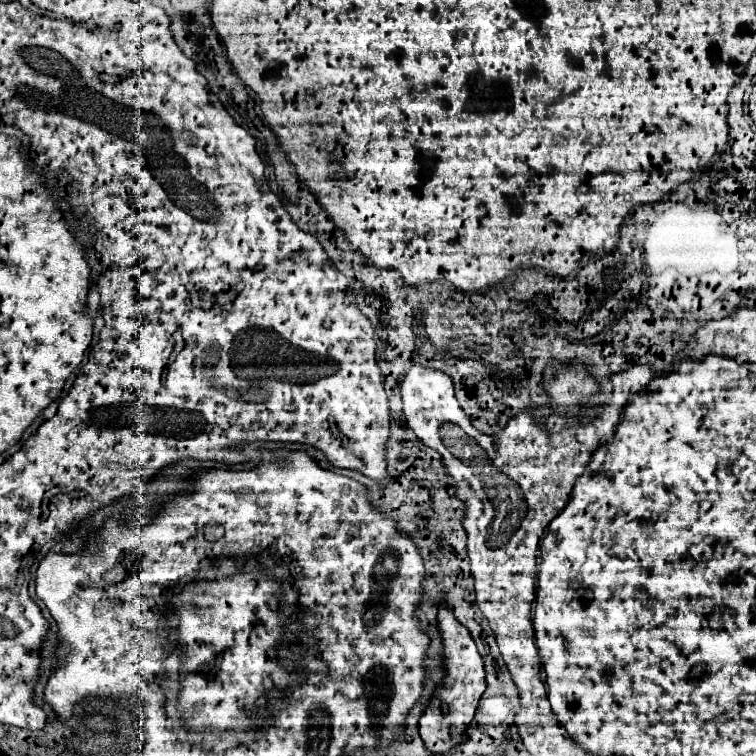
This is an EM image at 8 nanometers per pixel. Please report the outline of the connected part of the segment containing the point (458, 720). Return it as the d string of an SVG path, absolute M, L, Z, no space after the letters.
M439 607L437 629L443 639L443 669L447 675L443 677L443 687L435 691L435 697L429 701L423 717L419 719L419 729L421 739L431 753L445 753L463 741L463 731L471 723L477 703L485 691L485 669L469 629L455 619L451 609Z

